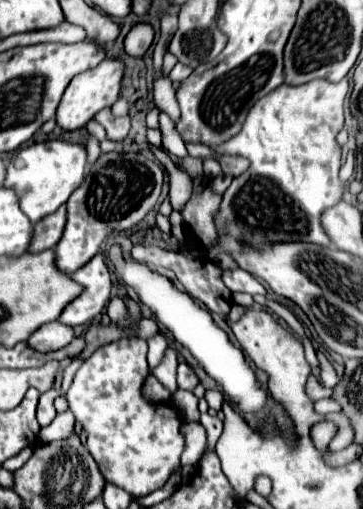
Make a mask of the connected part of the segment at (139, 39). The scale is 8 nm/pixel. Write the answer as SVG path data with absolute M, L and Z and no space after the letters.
M137 23L125 37L125 51L133 57L141 57L153 43L153 27L149 23Z

